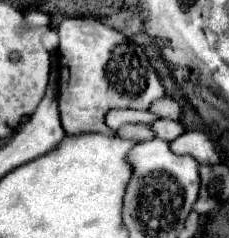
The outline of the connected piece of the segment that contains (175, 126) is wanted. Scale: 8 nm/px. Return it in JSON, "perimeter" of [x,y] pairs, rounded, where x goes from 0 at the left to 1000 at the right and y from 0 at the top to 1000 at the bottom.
{"perimeter":[[[677,504],[668,513],[668,546],[677,546],[677,563],[694,571],[694,580],[712,580],[712,588],[729,588],[729,597],[747,597],[747,588],[764,588],[773,571],[790,571],[799,555],[808,555],[808,529],[782,513],[782,504]]]}

